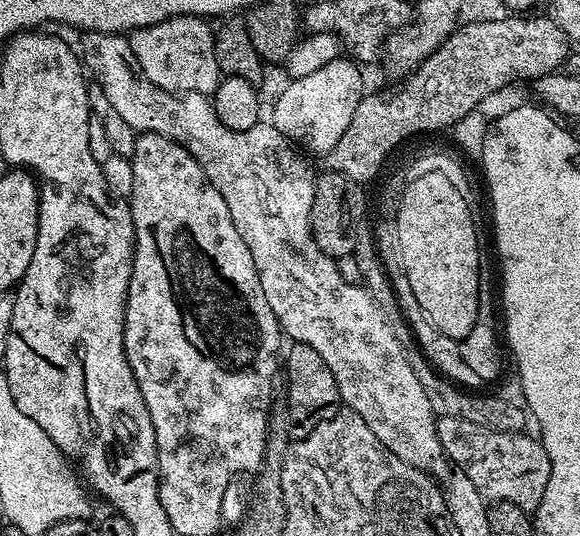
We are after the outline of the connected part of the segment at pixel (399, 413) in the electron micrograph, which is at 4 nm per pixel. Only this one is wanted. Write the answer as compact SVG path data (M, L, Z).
M90 30L83 37L78 45L78 53L85 71L91 81L102 86L112 107L130 128L140 134L161 134L189 150L206 172L208 181L218 188L218 192L222 192L222 200L226 200L226 208L230 208L230 220L234 220L238 236L242 236L242 240L246 240L246 248L250 248L262 292L266 292L270 312L274 312L281 331L287 337L289 334L293 343L310 344L310 348L314 348L314 352L326 360L326 368L334 372L341 403L366 420L370 432L378 436L387 450L429 475L443 475L446 458L436 431L437 415L432 413L430 400L418 376L414 376L414 368L410 368L409 351L404 350L403 344L396 339L391 324L379 310L381 307L378 302L364 297L364 291L357 283L342 278L337 259L318 245L316 237L312 235L316 180L313 171L308 171L307 164L296 155L297 147L282 132L278 132L271 121L261 120L254 128L231 130L222 124L222 120L218 120L211 101L205 95L170 94L158 88L140 73L125 35Z

